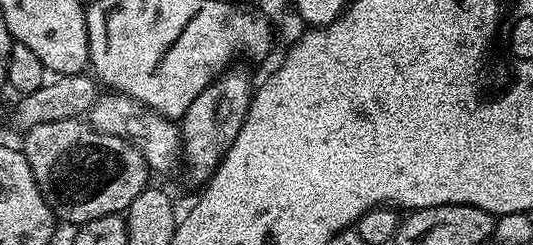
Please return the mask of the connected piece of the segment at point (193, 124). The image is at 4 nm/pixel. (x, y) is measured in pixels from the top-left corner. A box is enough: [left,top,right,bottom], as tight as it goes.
[181,67,253,183]

